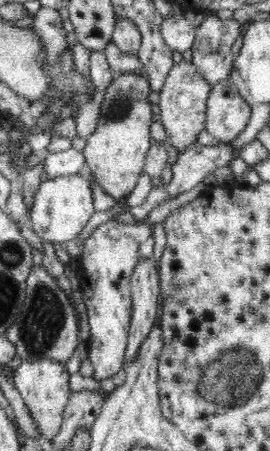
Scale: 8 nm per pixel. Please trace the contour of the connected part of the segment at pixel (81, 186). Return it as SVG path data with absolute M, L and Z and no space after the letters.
M81 174L60 176L41 183L38 192L28 211L28 225L41 237L42 240L51 241L53 244L63 244L70 239L76 239L82 229L88 225L94 213L94 197L92 185L94 177Z

